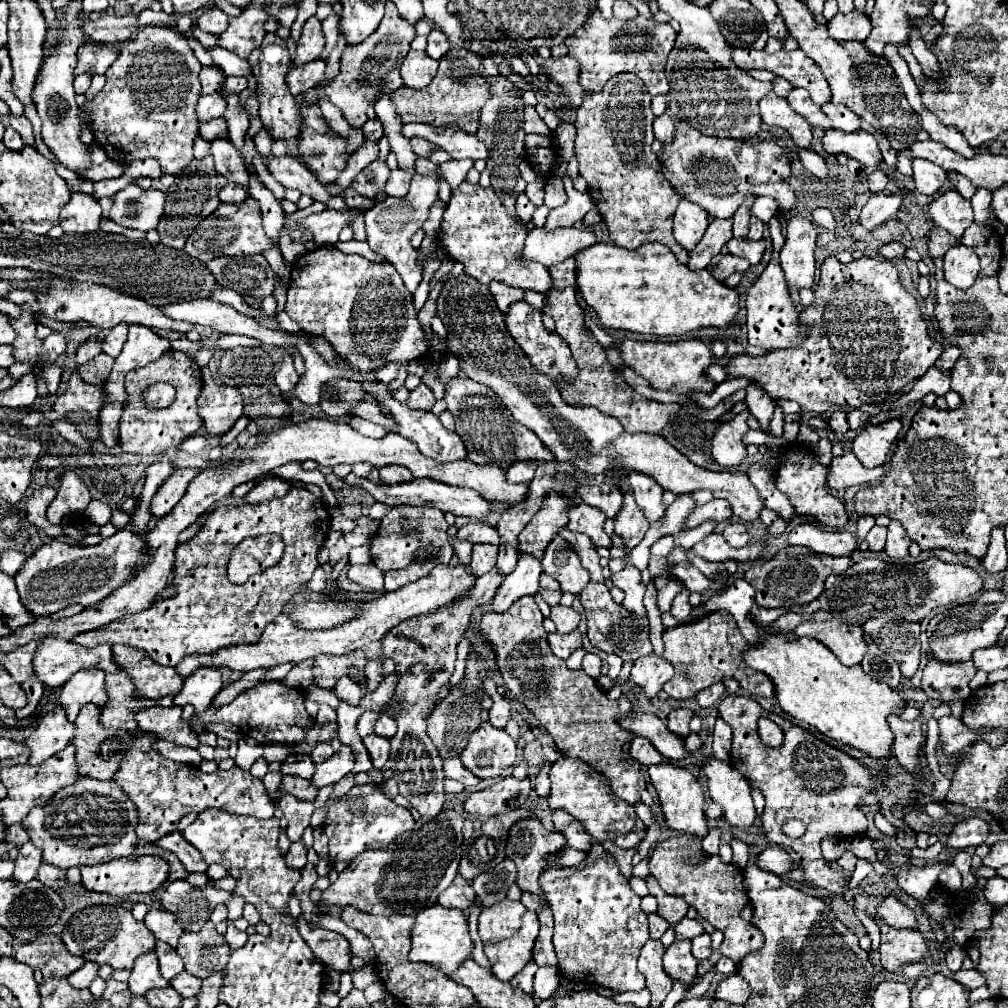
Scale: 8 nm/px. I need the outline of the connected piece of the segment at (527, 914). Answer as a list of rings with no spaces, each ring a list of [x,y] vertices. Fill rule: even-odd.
[[[505,898],[503,902],[497,902],[497,906],[483,910],[479,916],[479,936],[485,948],[485,956],[489,958],[491,972],[503,982],[511,980],[531,960],[531,950],[537,934],[539,934],[537,914],[527,910],[521,902]]]

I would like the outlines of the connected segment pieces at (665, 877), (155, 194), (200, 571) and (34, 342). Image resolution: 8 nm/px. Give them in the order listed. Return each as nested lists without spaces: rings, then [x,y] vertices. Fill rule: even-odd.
[[[677,836],[665,842],[659,842],[653,850],[653,858],[649,860],[649,870],[657,878],[659,886],[665,894],[683,898],[691,908],[699,912],[703,920],[707,920],[713,928],[721,930],[725,934],[725,940],[721,944],[721,954],[731,958],[733,962],[739,962],[745,954],[759,950],[765,942],[763,934],[757,930],[757,926],[743,922],[739,918],[741,908],[749,902],[745,888],[743,888],[743,874],[735,864],[723,864],[719,856],[703,856],[703,860],[693,866],[685,864],[683,860],[701,852],[701,840],[689,838],[689,836]]]
[[[129,184],[113,196],[113,208],[109,218],[125,228],[153,230],[163,216],[165,194],[161,190],[143,190],[137,184]]]
[[[293,486],[291,492],[283,498],[269,500],[265,504],[247,504],[247,506],[219,507],[208,513],[203,528],[197,532],[197,536],[185,544],[181,544],[175,550],[175,578],[173,586],[177,588],[177,596],[167,600],[157,600],[141,614],[129,614],[129,618],[119,618],[117,622],[111,622],[109,626],[103,626],[101,630],[91,630],[85,634],[79,634],[73,638],[75,644],[81,644],[85,648],[95,648],[99,644],[125,644],[137,650],[143,650],[149,658],[153,658],[161,666],[177,666],[181,658],[189,654],[211,654],[223,646],[233,646],[241,642],[259,642],[265,626],[273,622],[277,614],[285,610],[289,600],[303,590],[303,584],[311,580],[315,568],[317,568],[317,552],[321,550],[323,540],[317,540],[321,532],[329,530],[329,512],[323,506],[323,502],[313,496],[309,490]],[[265,532],[277,532],[285,542],[283,560],[275,564],[273,568],[267,568],[255,576],[251,576],[245,584],[237,586],[231,584],[227,578],[227,564],[231,550],[249,536],[259,536]]]
[[[21,306],[21,310],[23,312],[19,318],[11,318],[17,332],[17,338],[13,342],[17,362],[55,362],[67,350],[63,334],[53,332],[49,338],[39,340],[35,336],[37,324],[33,320],[33,310],[29,306]]]

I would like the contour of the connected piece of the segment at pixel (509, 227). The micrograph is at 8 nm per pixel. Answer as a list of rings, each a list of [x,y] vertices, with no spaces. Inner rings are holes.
[[[463,182],[451,190],[443,222],[439,228],[439,246],[447,252],[449,260],[461,262],[465,274],[479,280],[481,284],[491,284],[493,280],[505,282],[507,286],[521,290],[545,292],[549,290],[549,272],[537,262],[523,260],[524,241],[527,230],[515,222],[505,210],[503,202],[497,198],[495,190],[483,188],[479,184]]]

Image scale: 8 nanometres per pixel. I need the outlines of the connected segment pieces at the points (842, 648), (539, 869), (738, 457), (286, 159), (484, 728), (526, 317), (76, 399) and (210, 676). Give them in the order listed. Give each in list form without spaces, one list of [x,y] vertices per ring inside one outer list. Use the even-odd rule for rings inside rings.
[[[835,620],[827,622],[801,622],[793,634],[797,638],[815,638],[825,644],[845,666],[859,664],[863,654],[867,652],[867,644],[863,642],[863,632],[859,626],[845,626]]]
[[[527,818],[527,820],[521,820],[517,826],[513,826],[513,830],[509,832],[509,840],[507,840],[507,858],[511,858],[515,862],[515,866],[517,866],[515,884],[521,888],[521,892],[539,894],[541,900],[545,902],[543,890],[539,886],[539,878],[541,878],[541,874],[545,870],[553,868],[553,866],[547,864],[547,858],[551,854],[559,854],[565,846],[567,846],[565,836],[559,834],[559,832],[547,832],[537,818]]]
[[[739,412],[731,420],[719,424],[711,440],[711,454],[721,466],[737,466],[747,456],[743,434],[749,430],[747,426],[749,412]]]
[[[269,154],[265,158],[267,170],[273,174],[273,178],[283,184],[285,188],[297,188],[301,190],[301,194],[309,194],[315,202],[327,202],[329,208],[333,210],[345,210],[345,202],[341,196],[331,198],[325,190],[325,186],[321,186],[313,174],[309,174],[309,170],[305,166],[301,166],[301,162],[297,162],[293,156],[285,154],[281,158]]]
[[[483,722],[461,752],[461,762],[479,778],[499,778],[517,760],[515,740],[505,732]]]
[[[515,302],[509,310],[509,314],[505,316],[505,324],[507,324],[507,330],[511,332],[511,336],[515,338],[515,342],[525,350],[525,354],[529,356],[531,364],[539,370],[539,372],[545,372],[547,376],[551,376],[553,380],[559,380],[561,376],[563,378],[575,378],[577,376],[577,366],[571,358],[571,350],[569,346],[565,346],[565,340],[561,340],[559,334],[555,332],[547,332],[543,328],[543,322],[541,322],[541,312],[535,310],[533,306],[529,306],[527,302]]]
[[[77,368],[71,374],[69,388],[65,394],[61,394],[53,402],[53,410],[59,414],[71,414],[71,412],[81,412],[81,414],[91,414],[99,412],[103,408],[103,388],[101,386],[91,386],[83,382],[77,374]]]
[[[213,668],[195,670],[189,678],[185,678],[181,692],[175,696],[177,706],[193,704],[195,712],[201,714],[215,698],[215,694],[223,688],[221,672]]]

